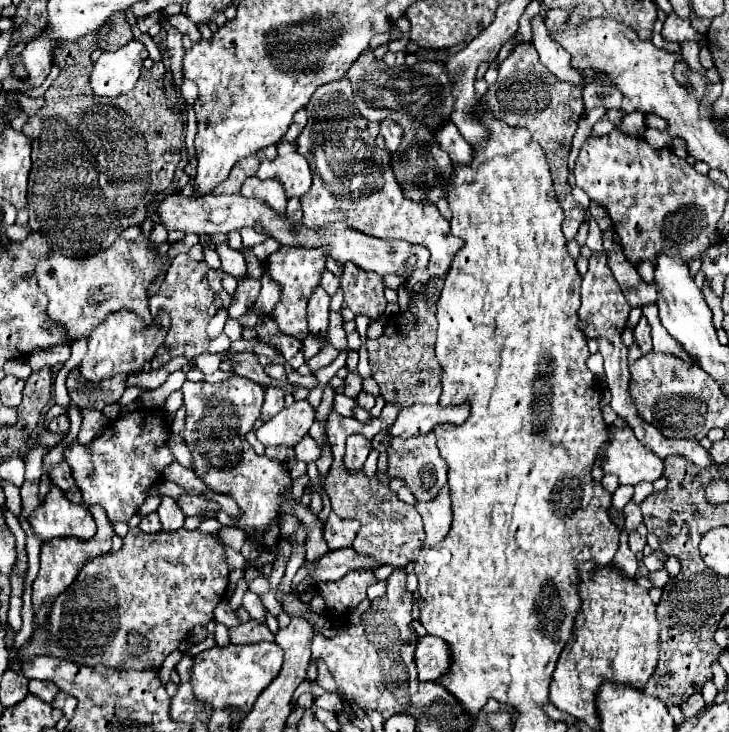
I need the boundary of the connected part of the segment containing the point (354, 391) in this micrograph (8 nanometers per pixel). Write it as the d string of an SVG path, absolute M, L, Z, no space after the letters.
M357 370L349 372L347 378L345 378L345 394L351 396L351 398L355 398L361 392L361 382L363 382L363 378L359 376Z

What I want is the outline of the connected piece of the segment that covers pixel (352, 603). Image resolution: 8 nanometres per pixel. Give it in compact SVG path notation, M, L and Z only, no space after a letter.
M355 570L337 582L319 582L317 590L323 596L328 615L344 617L367 598L367 588L375 582L377 578L371 570Z

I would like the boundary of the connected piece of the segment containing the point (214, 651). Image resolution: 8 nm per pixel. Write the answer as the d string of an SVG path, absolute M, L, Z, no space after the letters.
M275 642L259 644L229 644L225 648L213 646L211 650L195 656L195 666L191 672L193 690L199 700L213 704L215 710L233 710L233 716L245 716L251 712L257 696L273 682L273 676L281 672L283 652Z

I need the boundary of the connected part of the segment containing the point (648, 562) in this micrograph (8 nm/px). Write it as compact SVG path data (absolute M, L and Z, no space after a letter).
M659 550L651 552L649 558L643 558L643 564L649 572L655 572L655 570L661 570L665 566L665 554L661 554Z

